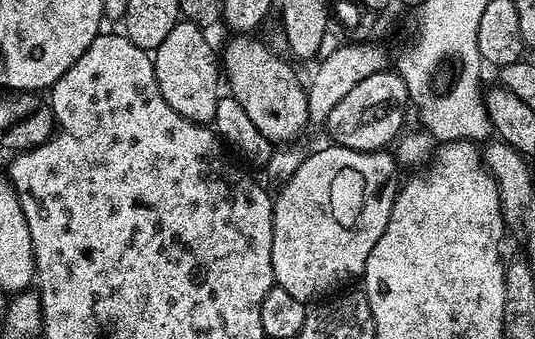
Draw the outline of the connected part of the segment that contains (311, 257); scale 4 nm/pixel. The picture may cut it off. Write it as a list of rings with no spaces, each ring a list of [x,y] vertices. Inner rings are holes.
[[[337,145],[329,146],[322,147],[319,151],[312,152],[311,155],[307,154],[303,158],[300,169],[296,169],[296,173],[292,173],[292,177],[281,184],[282,192],[276,195],[274,199],[274,224],[272,225],[272,273],[274,274],[274,281],[277,286],[284,288],[287,293],[292,293],[292,297],[303,301],[314,301],[319,297],[329,296],[331,293],[342,289],[337,289],[337,287],[344,286],[349,279],[354,279],[357,275],[358,278],[365,276],[368,253],[372,253],[373,247],[376,246],[376,241],[380,241],[380,233],[384,233],[384,229],[388,225],[390,214],[392,213],[392,205],[395,197],[398,196],[400,186],[398,163],[389,155],[391,153],[389,150],[357,151],[356,149],[348,149]]]

